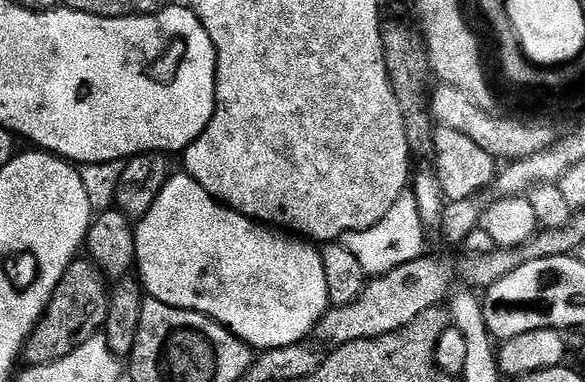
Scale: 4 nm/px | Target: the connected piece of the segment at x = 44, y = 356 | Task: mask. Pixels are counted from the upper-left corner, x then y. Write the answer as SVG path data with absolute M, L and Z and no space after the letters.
M82 260L72 262L65 276L61 276L43 314L35 323L35 327L31 329L31 334L23 346L21 358L27 366L53 364L69 356L69 352L73 352L90 338L96 337L100 329L97 324L97 312L107 307L109 290L108 287L103 287L102 280L91 271L92 263L87 262L82 262Z

